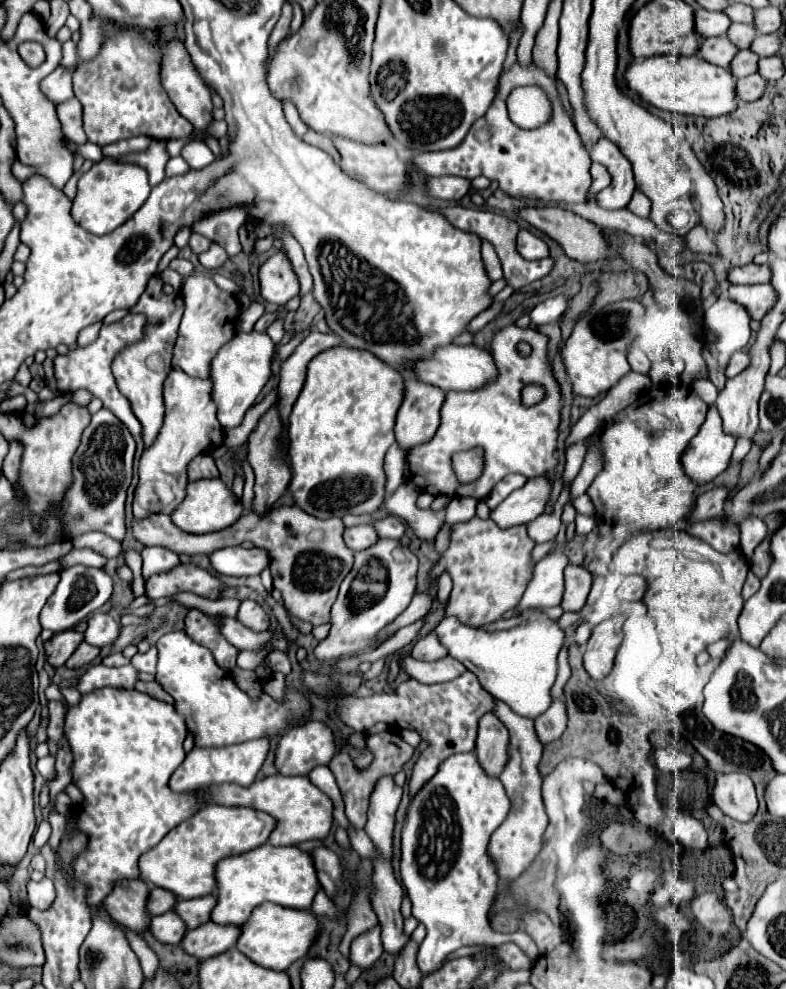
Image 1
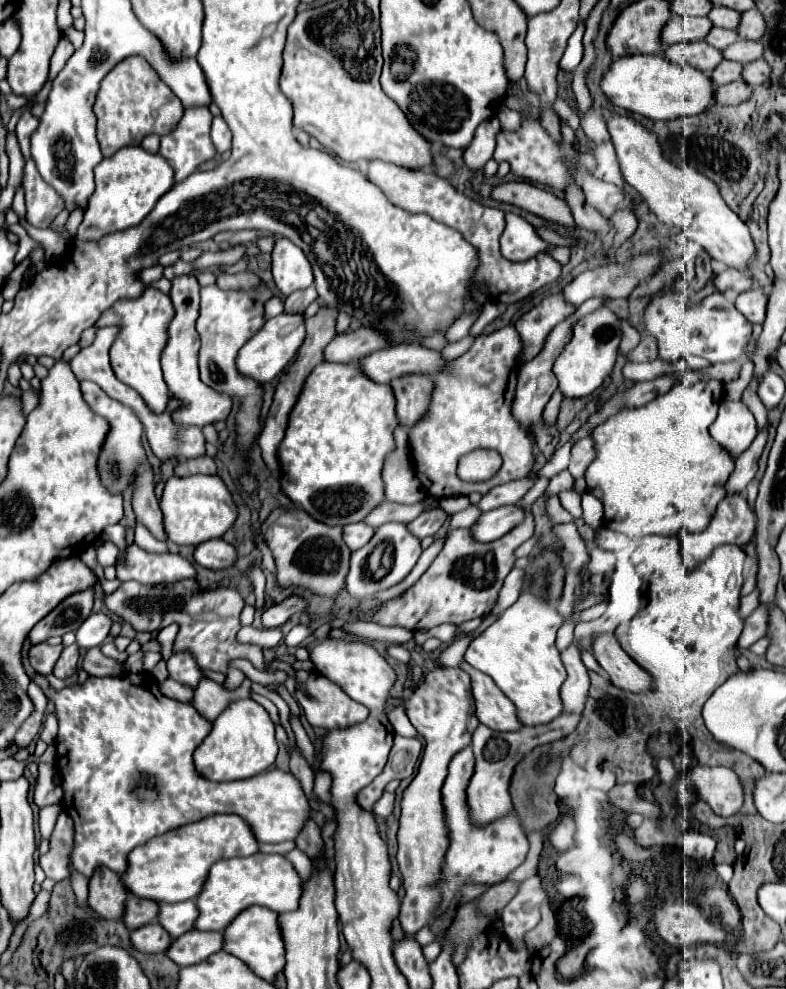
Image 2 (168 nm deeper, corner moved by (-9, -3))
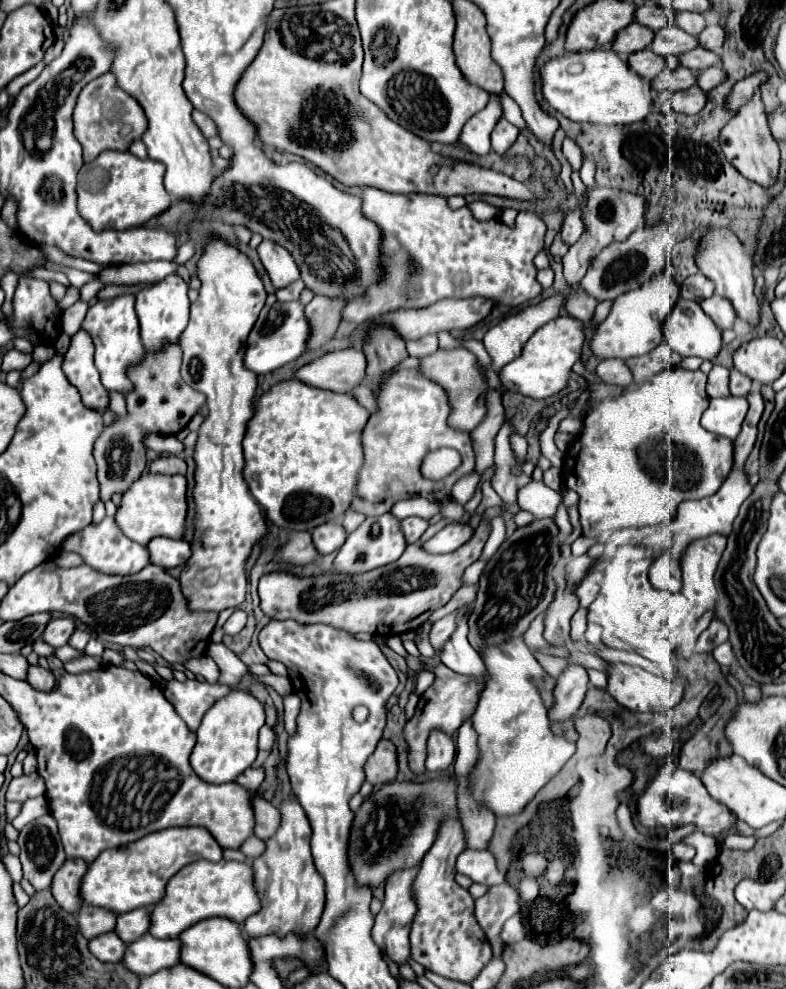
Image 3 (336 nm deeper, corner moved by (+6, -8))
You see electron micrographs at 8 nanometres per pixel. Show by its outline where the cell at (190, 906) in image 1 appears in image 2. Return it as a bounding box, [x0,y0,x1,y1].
[156,901,196,937]

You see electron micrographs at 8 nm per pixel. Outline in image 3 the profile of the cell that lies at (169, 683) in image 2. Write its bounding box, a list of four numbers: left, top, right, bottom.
[161,680,231,732]

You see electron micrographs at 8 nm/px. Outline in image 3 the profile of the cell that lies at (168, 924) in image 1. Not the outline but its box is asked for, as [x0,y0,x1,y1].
[89,932,125,962]

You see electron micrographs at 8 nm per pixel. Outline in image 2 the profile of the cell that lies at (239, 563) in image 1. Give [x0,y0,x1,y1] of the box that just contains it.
[194,539,236,569]

